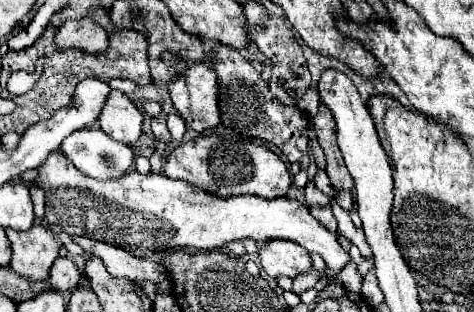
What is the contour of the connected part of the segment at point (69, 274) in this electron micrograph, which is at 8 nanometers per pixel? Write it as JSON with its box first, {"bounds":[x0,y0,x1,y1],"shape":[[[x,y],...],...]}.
{"bounds":[48,256,80,292],"shape":[[[60,256],[60,258],[52,264],[48,282],[52,284],[54,290],[58,290],[58,292],[68,292],[68,290],[72,290],[72,288],[78,286],[78,280],[80,280],[80,272],[78,272],[76,264],[74,264],[70,258],[62,258],[62,256]]]}

